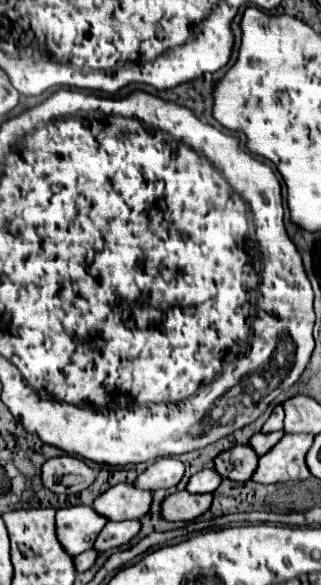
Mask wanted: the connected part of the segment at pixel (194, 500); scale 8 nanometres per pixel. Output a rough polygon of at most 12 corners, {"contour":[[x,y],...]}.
{"contour":[[176,492],[164,498],[160,516],[190,522],[208,510],[212,494]]}

